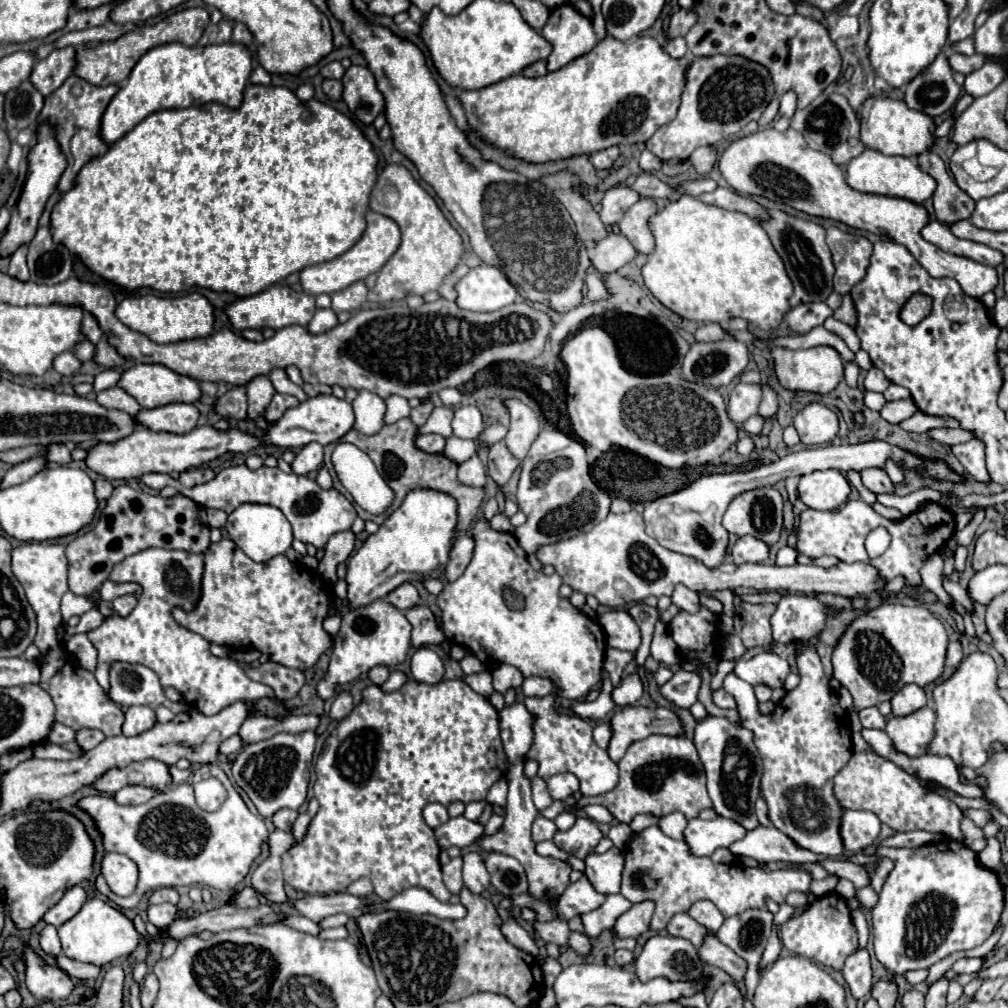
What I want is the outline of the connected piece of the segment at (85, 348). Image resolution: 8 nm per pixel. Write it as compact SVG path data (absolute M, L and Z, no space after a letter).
M80 341L80 343L74 347L74 355L76 355L76 359L80 359L80 361L92 359L92 353L94 353L94 345L92 345L90 341Z

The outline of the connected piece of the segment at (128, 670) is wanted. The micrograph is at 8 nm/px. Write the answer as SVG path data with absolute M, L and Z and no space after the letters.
M112 665L110 685L110 699L124 707L146 705L158 709L162 705L172 705L164 695L158 675L144 665Z

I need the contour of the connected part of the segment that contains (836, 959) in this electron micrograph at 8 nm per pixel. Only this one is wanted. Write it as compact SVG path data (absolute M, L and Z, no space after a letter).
M836 891L826 893L824 897L816 899L812 905L808 905L808 909L800 917L788 919L780 929L780 941L790 953L802 955L806 959L812 959L812 961L816 961L824 967L832 967L836 971L842 969L844 959L852 951L858 949L858 935L856 935L856 929L850 919L846 899L842 895L838 895Z

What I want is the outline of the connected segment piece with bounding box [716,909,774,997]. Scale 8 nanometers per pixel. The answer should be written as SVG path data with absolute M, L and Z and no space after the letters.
M750 909L742 915L728 917L716 933L716 937L726 947L730 947L738 957L742 957L748 963L748 971L744 975L748 997L752 997L758 985L758 963L766 947L766 941L772 933L772 919L774 915L768 909Z

